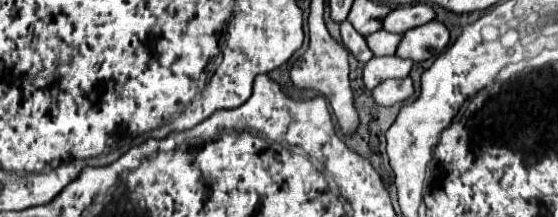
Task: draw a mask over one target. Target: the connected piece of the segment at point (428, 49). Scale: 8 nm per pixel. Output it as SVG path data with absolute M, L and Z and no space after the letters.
M430 22L418 28L406 30L396 48L396 56L410 58L414 62L422 62L428 58L436 58L448 44L450 34L444 24Z

